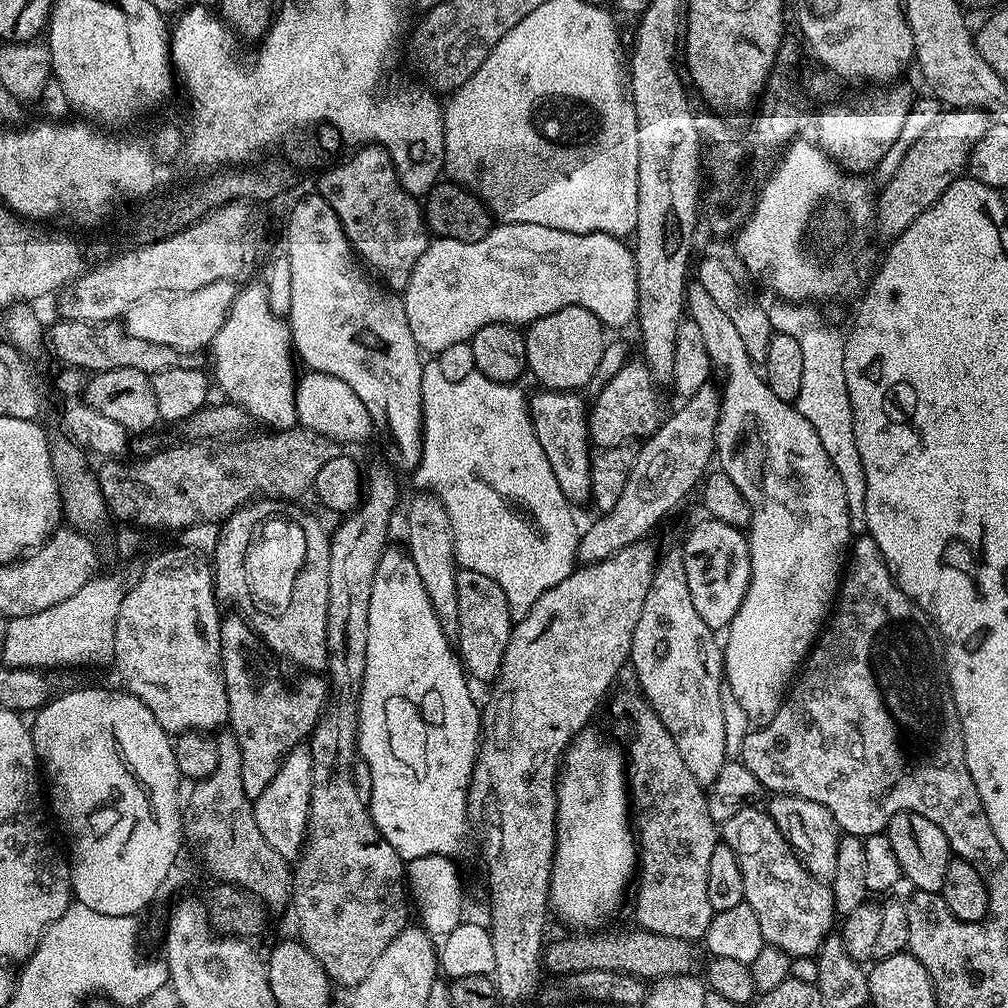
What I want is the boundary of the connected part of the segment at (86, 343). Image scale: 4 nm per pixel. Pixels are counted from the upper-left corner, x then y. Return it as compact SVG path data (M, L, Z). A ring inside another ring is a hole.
M63 318L57 321L45 329L45 343L67 367L91 373L110 369L134 369L142 370L148 375L160 372L162 369L179 367L180 354L173 347L135 338L125 331L121 321L104 321L101 324Z

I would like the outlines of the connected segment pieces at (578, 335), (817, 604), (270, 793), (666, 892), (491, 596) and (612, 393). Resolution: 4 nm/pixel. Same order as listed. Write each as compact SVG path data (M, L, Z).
M566 306L562 310L554 310L554 314L546 314L544 318L538 318L534 323L527 325L524 332L526 342L527 371L537 380L537 385L554 392L575 392L587 389L590 378L601 361L606 343L606 329L593 312L582 306Z
M698 282L689 283L686 312L690 319L696 323L698 330L702 330L702 334L706 338L706 354L710 354L710 362L713 369L718 373L718 376L720 372L721 378L724 379L724 388L722 384L719 389L720 417L716 427L718 468L719 471L725 472L734 481L734 486L738 486L738 490L742 490L743 496L746 497L746 502L750 502L750 510L752 511L752 520L748 523L746 529L748 549L750 550L750 586L746 590L746 598L742 602L742 606L738 606L738 614L734 614L732 623L727 625L726 628L728 641L725 639L722 644L724 678L726 686L732 691L734 698L738 698L738 706L742 706L742 710L746 710L748 721L753 725L763 726L769 724L778 714L778 710L784 702L785 695L789 691L798 669L805 663L806 657L811 653L838 599L842 577L846 571L850 555L850 545L854 539L852 519L848 513L848 495L846 494L846 486L842 482L834 462L830 460L830 454L826 452L826 446L822 446L822 438L818 438L814 426L810 422L806 422L806 418L802 418L802 414L789 401L778 398L778 394L774 394L774 390L770 390L768 381L758 371L757 365L756 368L752 365L753 353L750 351L748 344L742 342L742 334L738 334L737 328L734 327L734 322L730 322L730 314L723 312L718 306L718 302L714 302L714 298L710 298L706 286L702 286Z
M307 743L297 744L295 748L288 751L288 757L278 766L278 774L274 774L274 778L270 778L270 784L262 790L262 794L258 794L258 798L252 802L254 810L254 822L258 822L258 831L262 834L262 838L266 838L266 842L270 842L270 846L274 850L278 850L278 854L282 854L282 858L292 862L299 857L304 847L304 835L308 832L308 810L310 808L310 770L312 769L312 749Z
M633 690L618 693L612 704L612 712L618 719L624 720L628 727L626 775L630 785L630 812L638 837L638 875L634 880L636 901L632 904L636 924L654 934L670 935L689 942L703 941L714 915L710 898L706 895L706 874L710 858L714 855L714 846L718 843L718 826L714 818L710 818L705 785L698 783L694 774L690 774L674 738L670 738L670 730L662 726L658 714L648 705L643 692Z
M465 568L457 571L456 589L458 630L454 644L458 649L460 662L473 681L481 680L485 686L491 685L500 672L502 654L506 652L506 646L510 642L514 623L512 611L506 602L506 594L502 594L502 586L498 586L494 578L486 578L486 574L478 574L478 570Z
M629 359L622 370L614 375L605 388L591 401L588 412L588 434L597 449L613 448L623 444L643 441L660 429L660 422L666 415L660 401L658 381L652 376L643 359Z

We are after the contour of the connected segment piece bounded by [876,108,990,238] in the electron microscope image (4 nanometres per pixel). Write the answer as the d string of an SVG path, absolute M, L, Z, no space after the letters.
M958 108L955 110L944 110L944 113L909 146L900 160L900 165L892 172L892 177L884 184L884 189L879 189L878 205L876 207L876 228L887 238L901 236L922 213L938 198L942 198L944 191L951 186L955 180L965 175L968 160L972 156L972 148L983 138L990 127L990 121L984 117L985 113L979 108Z

